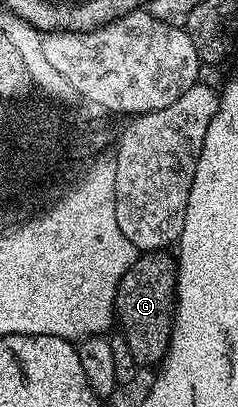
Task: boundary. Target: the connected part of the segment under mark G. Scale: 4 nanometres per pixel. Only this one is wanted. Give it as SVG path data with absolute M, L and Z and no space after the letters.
M168 251L148 252L143 255L139 262L135 262L125 270L121 279L116 281L117 293L112 293L112 311L117 316L117 324L120 335L124 336L131 354L137 359L138 365L160 365L169 348L169 339L173 329L173 312L177 309L177 265Z

